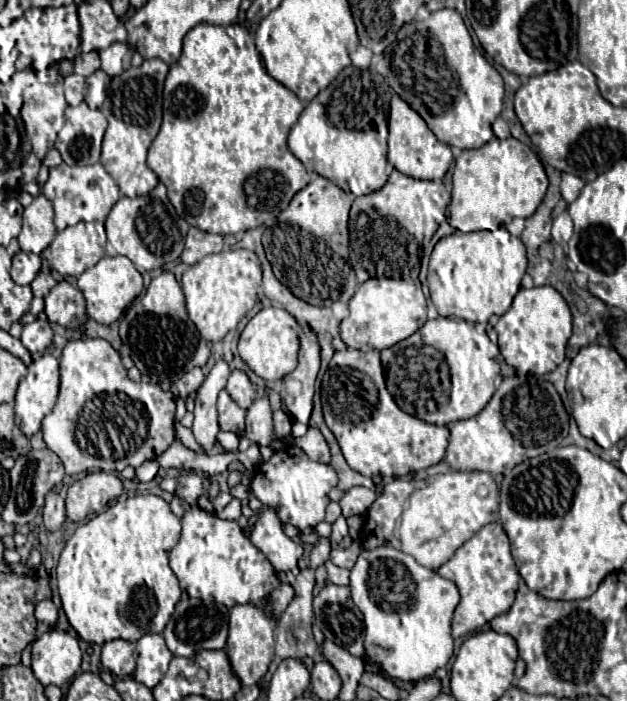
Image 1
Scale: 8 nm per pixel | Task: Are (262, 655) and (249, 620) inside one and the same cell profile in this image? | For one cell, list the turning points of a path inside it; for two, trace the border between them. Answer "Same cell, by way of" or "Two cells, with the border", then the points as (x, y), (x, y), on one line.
Same cell, by way of (250, 641)

